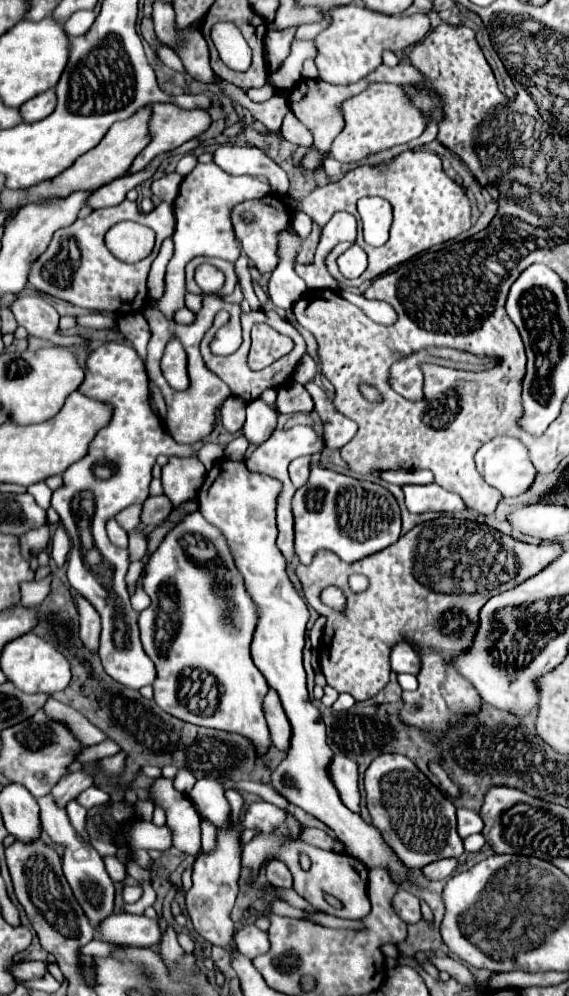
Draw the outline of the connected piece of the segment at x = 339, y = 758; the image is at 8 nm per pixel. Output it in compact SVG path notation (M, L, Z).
M336 755L332 765L330 765L330 777L332 777L332 781L340 793L342 803L350 811L360 813L360 791L358 791L356 763L344 755Z

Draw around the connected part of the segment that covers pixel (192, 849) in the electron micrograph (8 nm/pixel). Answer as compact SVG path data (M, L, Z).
M156 779L150 797L166 811L166 825L174 833L174 847L186 855L200 851L200 815L190 799L172 787L170 779Z

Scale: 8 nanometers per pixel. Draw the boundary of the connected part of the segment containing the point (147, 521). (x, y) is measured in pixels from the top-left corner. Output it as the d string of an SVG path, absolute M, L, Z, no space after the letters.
M166 495L148 497L144 501L144 509L142 509L142 523L144 525L158 525L170 515L170 511L172 511L172 505Z

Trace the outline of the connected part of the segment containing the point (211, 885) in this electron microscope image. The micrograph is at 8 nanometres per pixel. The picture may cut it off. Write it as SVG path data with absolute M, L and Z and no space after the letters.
M236 829L230 831L218 831L218 845L216 851L210 855L200 855L194 863L192 873L192 889L186 891L186 911L192 919L194 929L208 939L212 945L230 947L230 941L234 937L234 923L230 919L230 913L234 909L234 901L240 889L240 833Z

